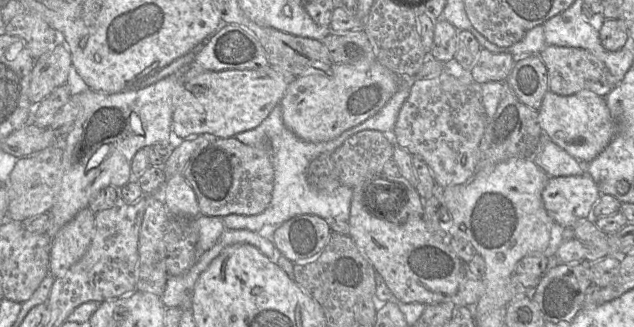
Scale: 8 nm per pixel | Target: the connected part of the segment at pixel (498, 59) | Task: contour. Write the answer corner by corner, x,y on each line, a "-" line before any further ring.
481,48
471,69
473,81
477,84
490,81
505,82
514,64
514,57
509,53
493,53

